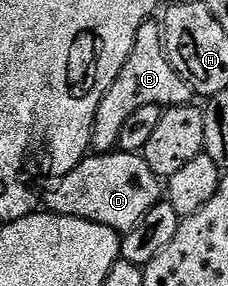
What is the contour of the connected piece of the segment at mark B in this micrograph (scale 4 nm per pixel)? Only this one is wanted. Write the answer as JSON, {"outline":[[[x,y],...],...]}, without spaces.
{"outline":[[[157,20],[145,21],[136,31],[136,43],[132,43],[132,51],[120,67],[120,75],[116,75],[116,83],[108,87],[104,99],[100,99],[100,107],[96,111],[96,119],[92,127],[91,150],[95,154],[113,153],[118,149],[120,139],[120,127],[140,107],[149,105],[188,105],[195,100],[194,88],[172,67],[172,63],[166,54],[166,38],[161,24]]]}

